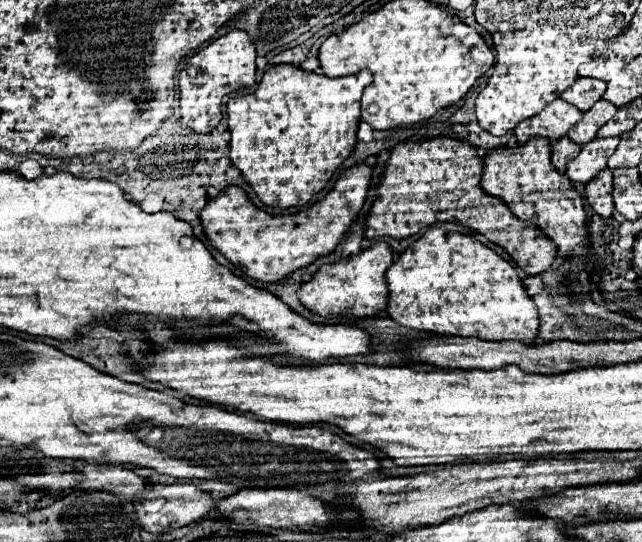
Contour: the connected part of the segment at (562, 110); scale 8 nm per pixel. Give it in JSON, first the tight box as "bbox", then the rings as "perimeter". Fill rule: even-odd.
{"bbox":[513,99,583,143],"perimeter":[[[555,99],[539,115],[521,121],[513,131],[517,135],[517,143],[525,143],[529,137],[561,139],[575,123],[581,121],[581,117],[583,113],[575,105]]]}

